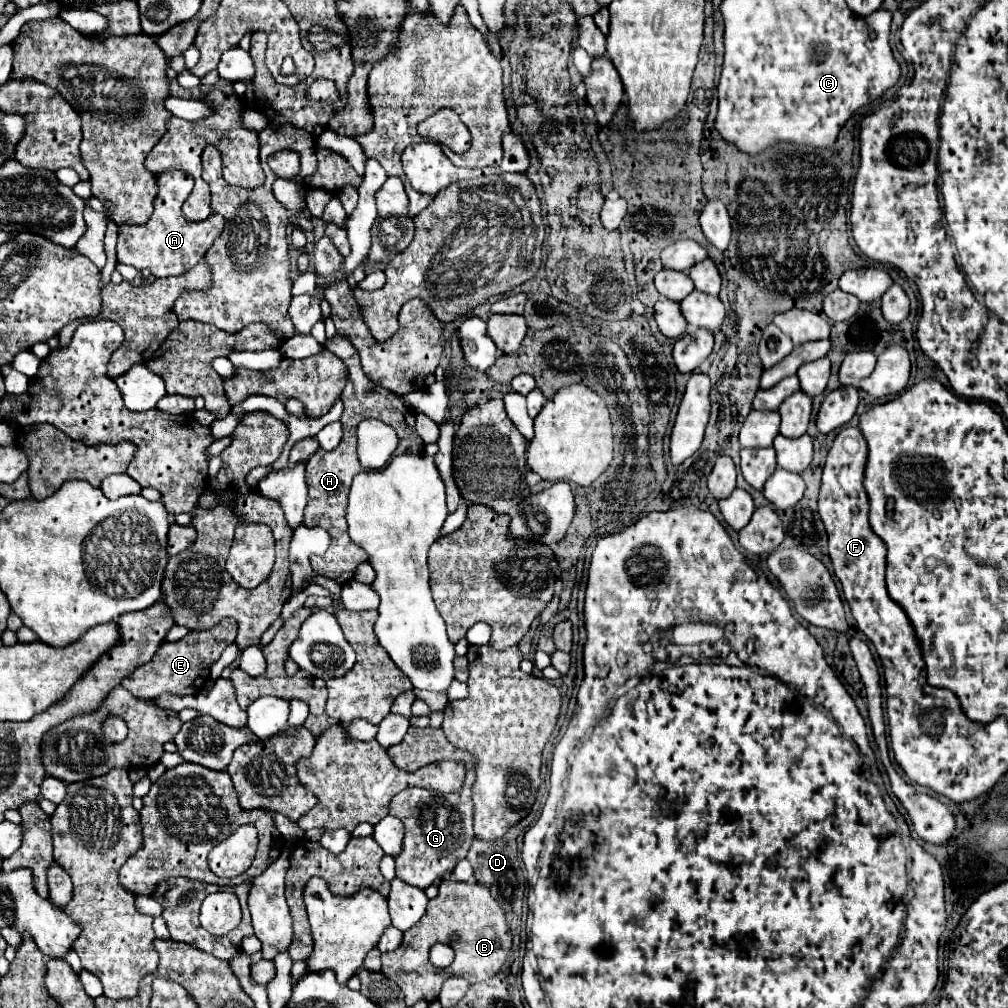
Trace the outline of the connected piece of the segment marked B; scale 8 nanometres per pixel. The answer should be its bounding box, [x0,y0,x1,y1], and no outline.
[382,881,512,1007]

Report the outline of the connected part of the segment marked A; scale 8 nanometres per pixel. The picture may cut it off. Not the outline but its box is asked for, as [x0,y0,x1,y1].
[118,169,224,278]

